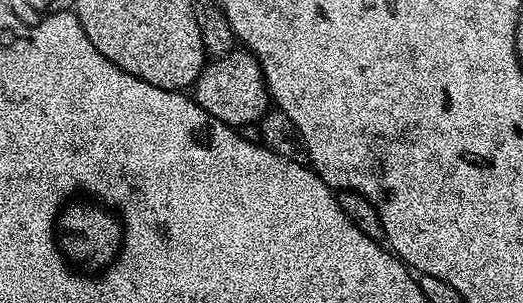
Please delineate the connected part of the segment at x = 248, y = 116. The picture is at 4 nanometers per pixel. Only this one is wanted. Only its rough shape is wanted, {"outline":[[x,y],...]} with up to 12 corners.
{"outline":[[245,50],[207,63],[192,99],[231,126],[271,107],[258,57]]}

